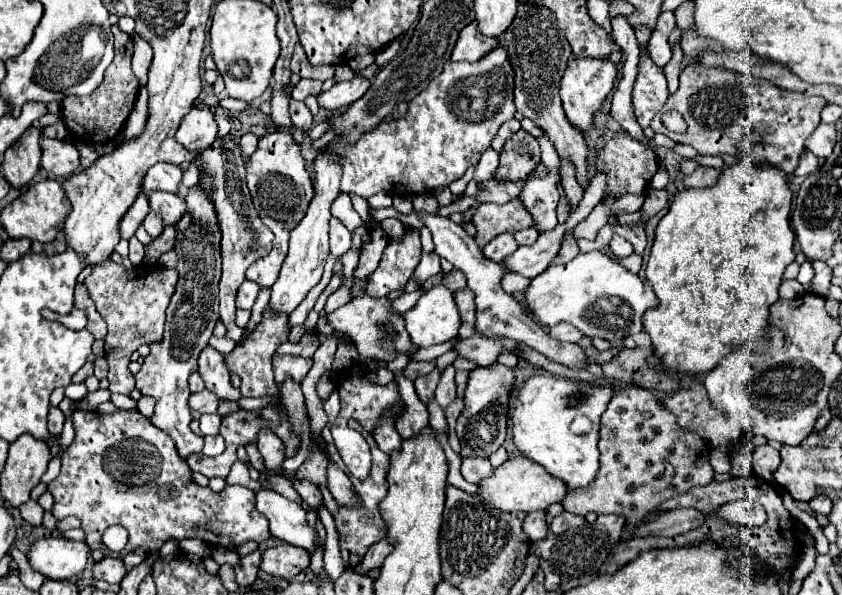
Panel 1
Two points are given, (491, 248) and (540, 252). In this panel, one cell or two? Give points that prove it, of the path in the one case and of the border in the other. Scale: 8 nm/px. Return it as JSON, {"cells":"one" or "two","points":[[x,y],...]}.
{"cells":"two","points":[[503,265],[503,261],[506,261],[510,256],[512,256],[513,253],[516,253],[517,249],[519,249],[520,246]]}

